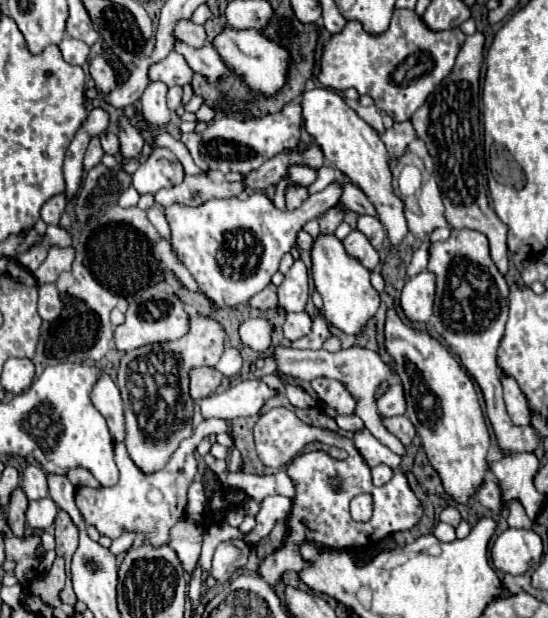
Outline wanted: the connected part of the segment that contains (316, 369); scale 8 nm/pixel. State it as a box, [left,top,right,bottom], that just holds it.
[272,346,404,454]

